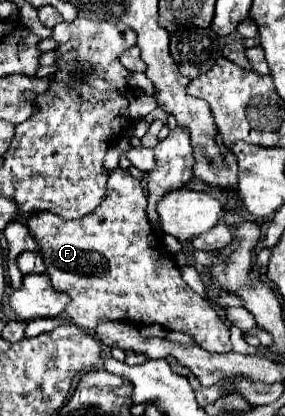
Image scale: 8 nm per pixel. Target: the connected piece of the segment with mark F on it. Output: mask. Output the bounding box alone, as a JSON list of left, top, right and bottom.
[27,168,231,352]

